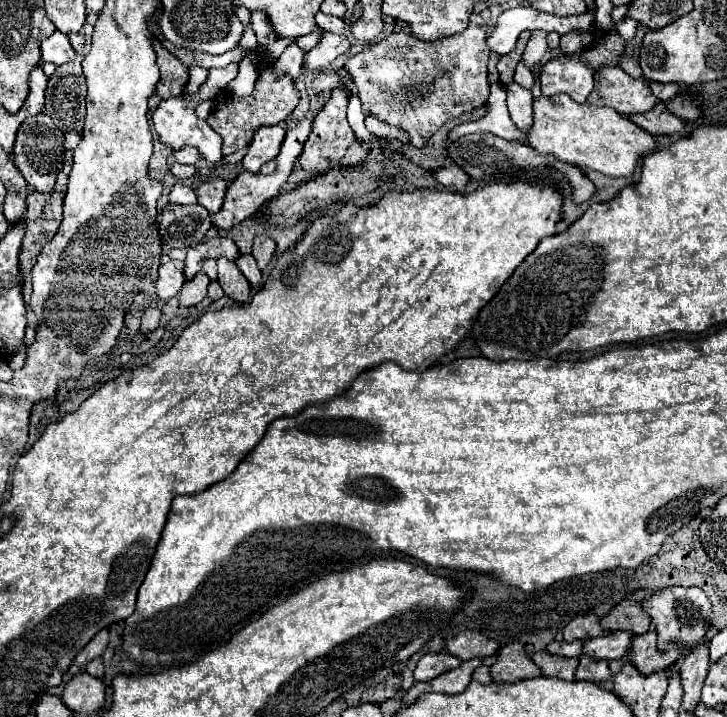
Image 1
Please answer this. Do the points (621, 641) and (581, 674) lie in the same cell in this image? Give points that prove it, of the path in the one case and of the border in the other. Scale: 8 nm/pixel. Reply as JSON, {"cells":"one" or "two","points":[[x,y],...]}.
{"cells":"two","points":[[582,653],[588,654],[589,656],[592,656],[593,658],[596,658],[600,661],[608,661]]}

